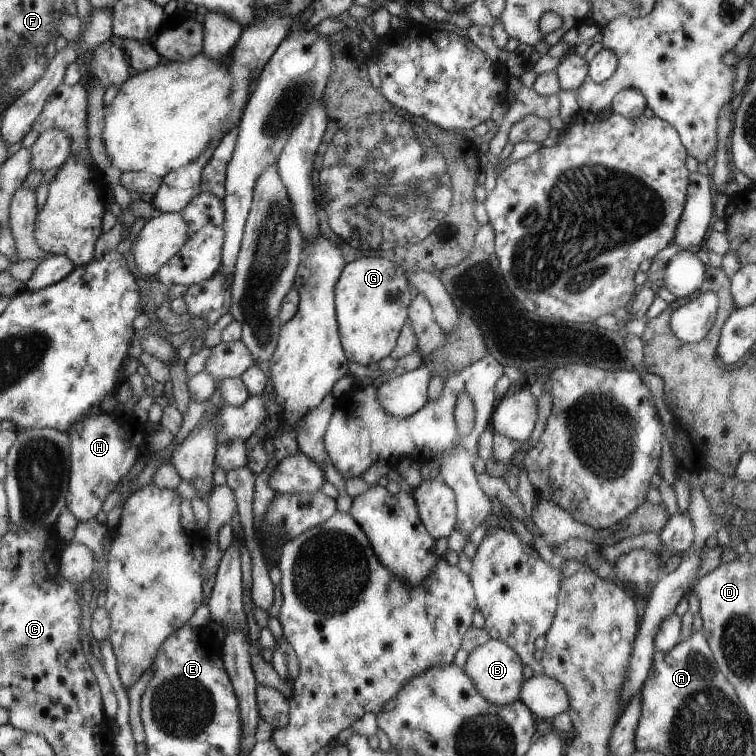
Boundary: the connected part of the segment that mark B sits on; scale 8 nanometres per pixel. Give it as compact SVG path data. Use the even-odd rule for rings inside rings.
M490 639L486 644L478 646L474 652L470 652L464 670L466 674L476 683L478 692L492 704L498 706L508 706L516 700L520 701L520 693L522 682L524 682L524 674L522 674L522 661L520 656L510 648L508 644L501 640Z

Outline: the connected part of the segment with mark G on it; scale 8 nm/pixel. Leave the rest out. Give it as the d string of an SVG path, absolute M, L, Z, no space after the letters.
M366 255L345 265L334 292L340 338L350 361L369 366L388 356L413 302L404 268L380 255Z

